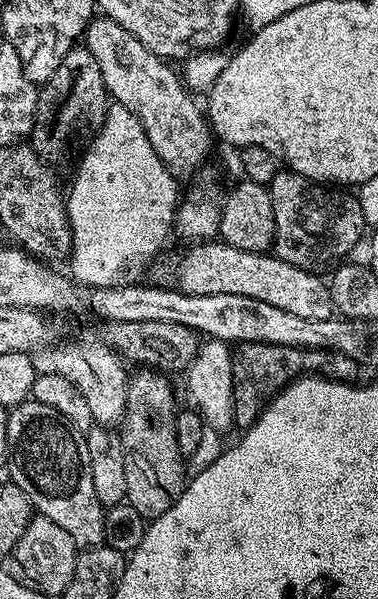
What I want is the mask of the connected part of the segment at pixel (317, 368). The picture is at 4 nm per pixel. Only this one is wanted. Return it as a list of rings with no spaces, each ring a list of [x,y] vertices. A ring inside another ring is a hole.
[[[242,341],[232,350],[233,355],[233,424],[244,431],[257,422],[257,416],[264,411],[270,397],[290,381],[306,375],[320,375],[332,381],[356,382],[362,366],[351,355],[330,349],[304,349],[283,347],[271,343]]]

